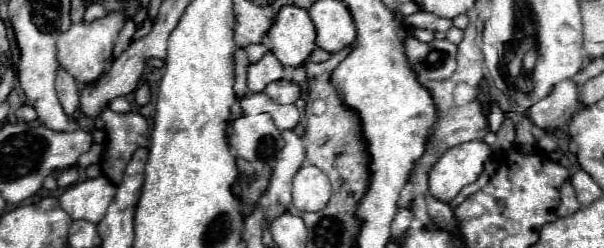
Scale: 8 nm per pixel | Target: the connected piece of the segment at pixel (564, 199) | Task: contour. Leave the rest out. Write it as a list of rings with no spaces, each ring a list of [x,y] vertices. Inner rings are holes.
[[[567,180],[563,186],[561,186],[561,204],[557,208],[557,216],[569,216],[573,212],[577,212],[581,208],[581,204],[577,202],[575,198],[575,190],[571,186],[571,182]]]

